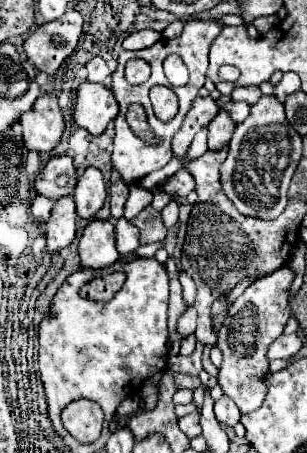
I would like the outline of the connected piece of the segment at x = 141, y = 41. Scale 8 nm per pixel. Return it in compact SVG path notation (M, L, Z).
M146 29L146 31L134 31L132 35L128 35L122 45L124 45L124 49L136 51L136 49L144 49L144 47L154 45L158 39L162 39L162 33Z

